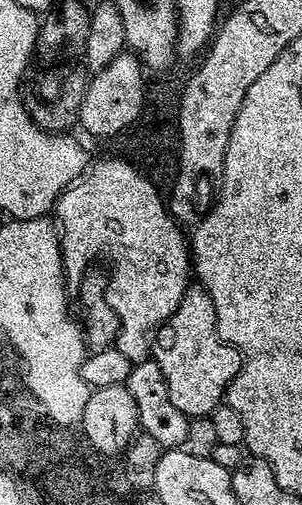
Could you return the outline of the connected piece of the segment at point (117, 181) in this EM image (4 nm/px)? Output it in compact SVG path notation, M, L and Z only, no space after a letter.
M114 157L98 162L95 160L57 198L54 225L59 235L61 264L65 269L67 288L76 289L80 283L98 279L102 286L101 304L113 308L119 317L119 331L113 348L125 355L129 362L136 364L149 360L156 330L179 307L189 288L192 268L187 238L185 234L183 237L178 229L179 224L168 212L163 196L160 197L152 185L154 183L135 164L132 165Z

